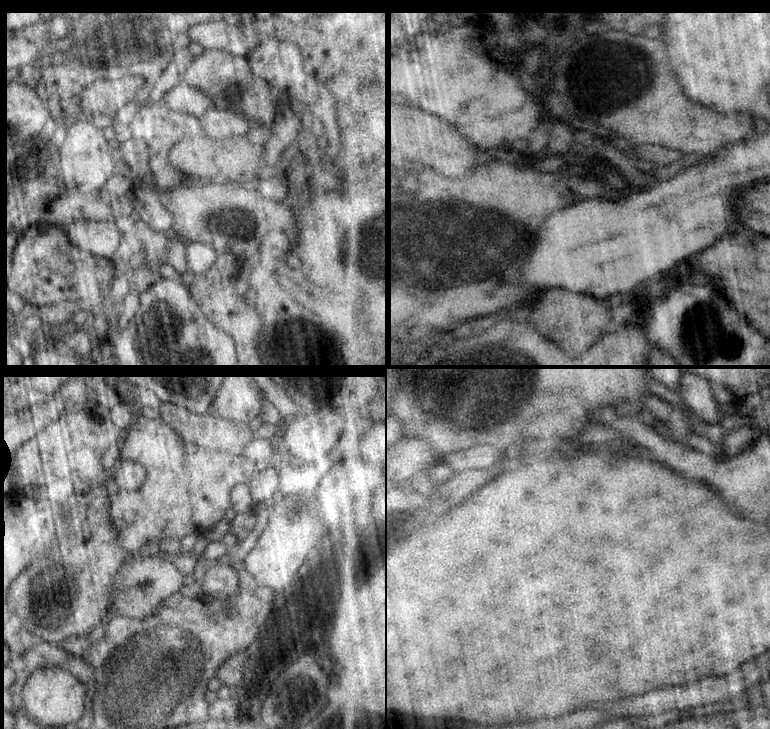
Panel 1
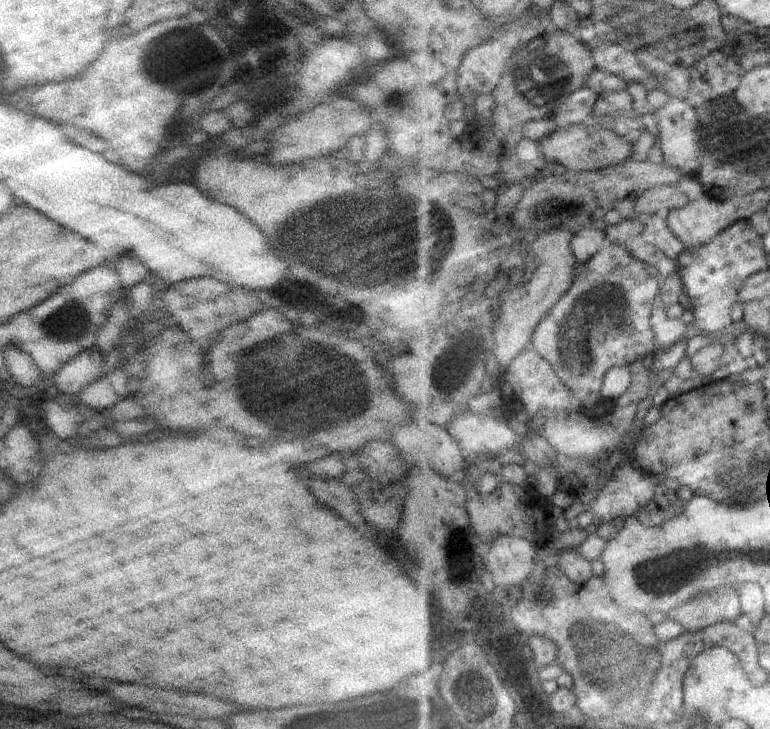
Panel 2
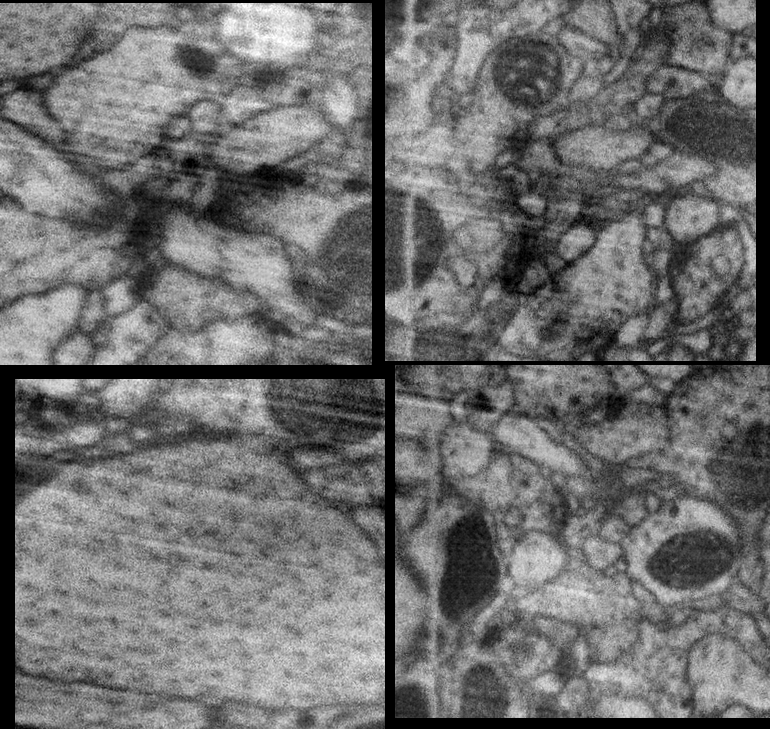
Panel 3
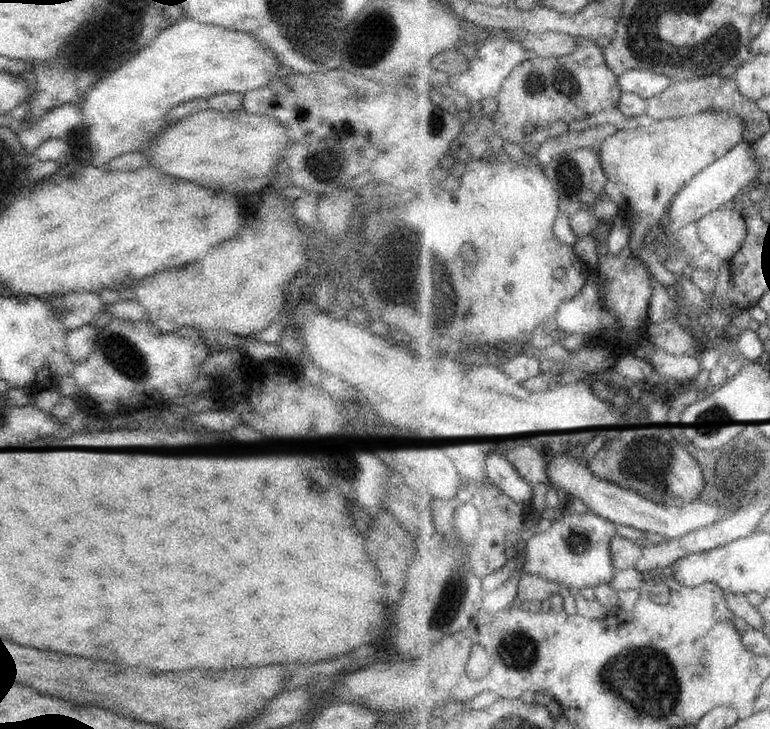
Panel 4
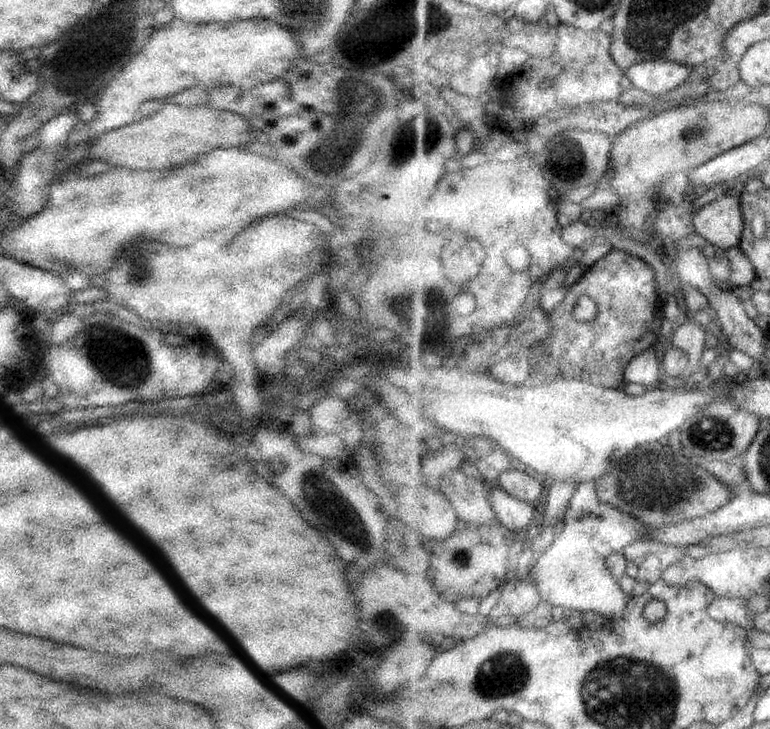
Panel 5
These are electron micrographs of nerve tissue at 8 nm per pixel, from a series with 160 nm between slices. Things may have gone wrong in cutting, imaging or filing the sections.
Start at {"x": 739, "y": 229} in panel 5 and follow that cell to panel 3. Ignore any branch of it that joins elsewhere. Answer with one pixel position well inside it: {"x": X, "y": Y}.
{"x": 689, "y": 218}

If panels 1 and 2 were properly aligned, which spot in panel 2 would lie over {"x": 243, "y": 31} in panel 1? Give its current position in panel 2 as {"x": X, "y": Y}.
{"x": 533, "y": 18}

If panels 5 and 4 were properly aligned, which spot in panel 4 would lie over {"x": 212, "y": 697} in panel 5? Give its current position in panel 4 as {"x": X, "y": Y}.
{"x": 198, "y": 704}

